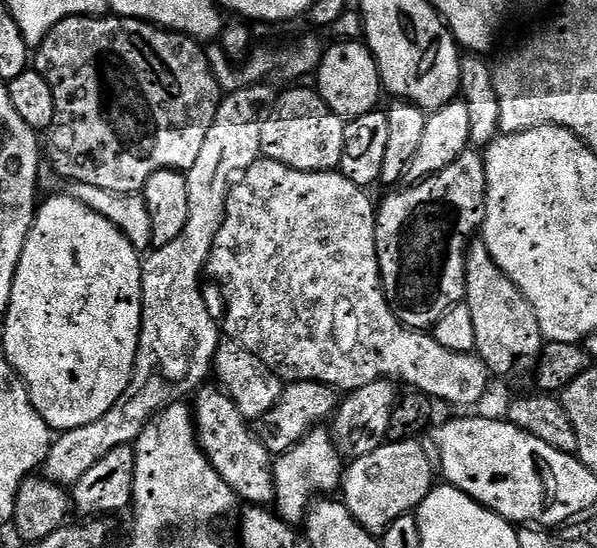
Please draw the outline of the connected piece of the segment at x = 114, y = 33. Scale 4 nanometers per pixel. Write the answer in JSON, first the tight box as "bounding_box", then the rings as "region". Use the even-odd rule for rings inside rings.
{"bounding_box":[35,16,223,195],"region":[[[82,16],[68,18],[55,28],[35,50],[35,69],[51,84],[51,92],[55,96],[55,120],[51,127],[53,147],[47,150],[47,158],[53,161],[57,174],[61,178],[70,178],[70,183],[87,184],[91,188],[103,188],[116,194],[140,195],[154,174],[162,170],[179,170],[187,172],[199,160],[199,152],[203,149],[203,140],[207,140],[207,132],[211,132],[211,124],[215,120],[217,110],[221,107],[223,89],[217,83],[213,70],[209,67],[209,58],[204,54],[202,43],[185,34],[177,34],[174,30],[163,30],[152,22],[140,22],[134,18],[116,16]]]}

